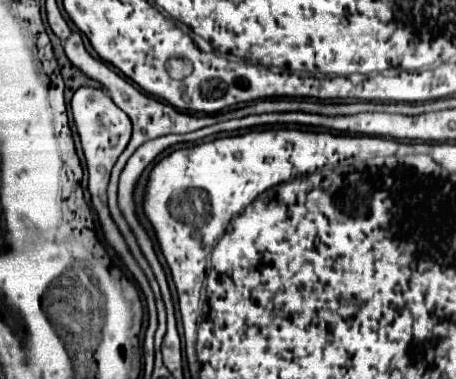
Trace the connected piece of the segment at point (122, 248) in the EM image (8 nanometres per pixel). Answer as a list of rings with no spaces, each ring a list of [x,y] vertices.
[[[79,87],[71,99],[71,111],[73,111],[73,121],[77,127],[77,133],[81,137],[81,147],[87,159],[87,171],[89,171],[89,193],[91,193],[91,205],[97,213],[99,225],[101,225],[101,233],[105,237],[105,241],[113,247],[113,251],[119,255],[119,259],[123,261],[123,265],[131,271],[131,275],[135,277],[135,261],[129,255],[129,249],[123,241],[123,237],[119,235],[109,209],[107,209],[107,181],[111,175],[111,169],[117,161],[117,157],[123,153],[123,149],[127,147],[129,139],[131,139],[131,121],[127,117],[125,111],[121,111],[113,99],[103,91],[103,89],[95,89],[95,87]]]

